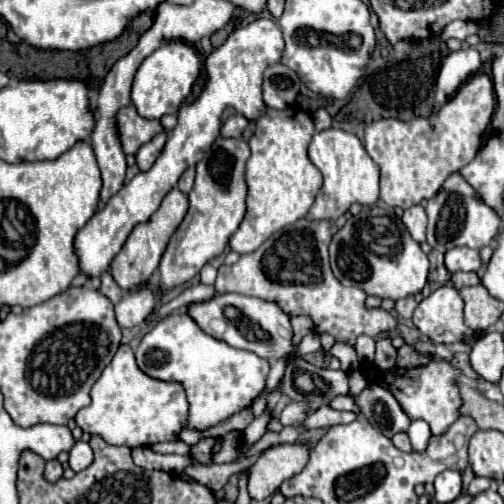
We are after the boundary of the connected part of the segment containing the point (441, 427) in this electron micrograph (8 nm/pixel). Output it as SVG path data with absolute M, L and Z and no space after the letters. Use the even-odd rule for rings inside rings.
M428 353L428 363L420 365L420 367L412 367L412 369L394 367L394 369L384 371L374 365L368 365L368 367L364 367L364 373L366 373L368 383L378 383L378 385L386 387L398 399L402 411L406 411L410 421L416 421L416 419L426 421L430 425L432 435L446 433L446 429L460 417L462 395L458 389L458 377L462 373L448 359L436 361L434 355Z

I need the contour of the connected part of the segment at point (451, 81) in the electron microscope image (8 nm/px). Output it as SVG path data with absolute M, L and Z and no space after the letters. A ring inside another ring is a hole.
M476 47L452 51L442 63L442 71L438 75L438 87L450 97L466 79L470 79L480 69L480 65L482 63Z

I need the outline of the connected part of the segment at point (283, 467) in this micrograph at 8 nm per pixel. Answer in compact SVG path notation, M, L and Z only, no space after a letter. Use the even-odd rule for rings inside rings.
M278 445L266 449L248 473L248 493L252 499L262 501L278 491L282 481L294 477L308 463L308 445Z

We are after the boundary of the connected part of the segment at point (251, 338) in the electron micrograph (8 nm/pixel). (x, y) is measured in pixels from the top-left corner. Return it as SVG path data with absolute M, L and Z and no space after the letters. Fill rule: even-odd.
M224 293L214 295L208 301L192 303L188 307L188 315L198 323L198 327L214 339L226 341L230 347L252 351L264 359L280 359L284 355L292 355L296 349L292 347L292 327L290 317L276 305L262 299L246 297L240 293ZM226 307L236 309L236 317L226 317Z

